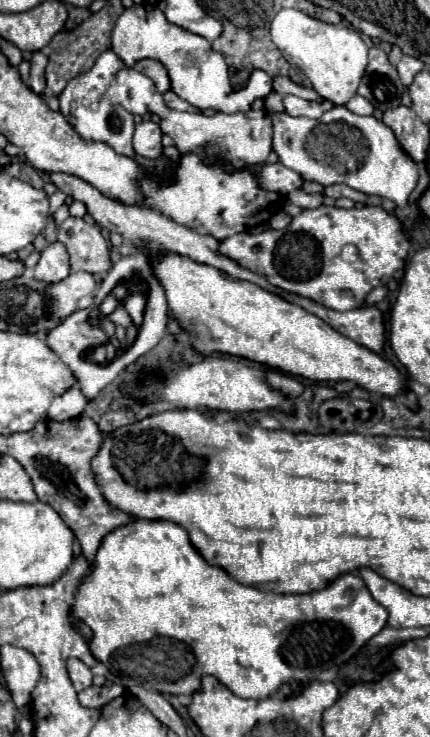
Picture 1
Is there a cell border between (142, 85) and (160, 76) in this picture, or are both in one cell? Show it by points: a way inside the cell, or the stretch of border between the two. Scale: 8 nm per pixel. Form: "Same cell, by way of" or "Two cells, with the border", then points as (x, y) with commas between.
Two cells, with the border (134, 67), (138, 72), (143, 72), (148, 78), (151, 78), (156, 85), (156, 90), (163, 93)

